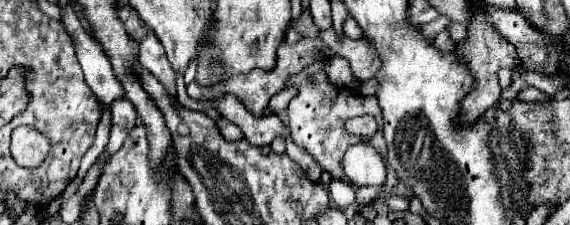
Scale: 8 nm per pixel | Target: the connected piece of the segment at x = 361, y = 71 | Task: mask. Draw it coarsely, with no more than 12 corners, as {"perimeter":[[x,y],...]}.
{"perimeter":[[334,27],[320,39],[350,61],[354,77],[372,79],[382,61],[366,39],[338,37]]}

